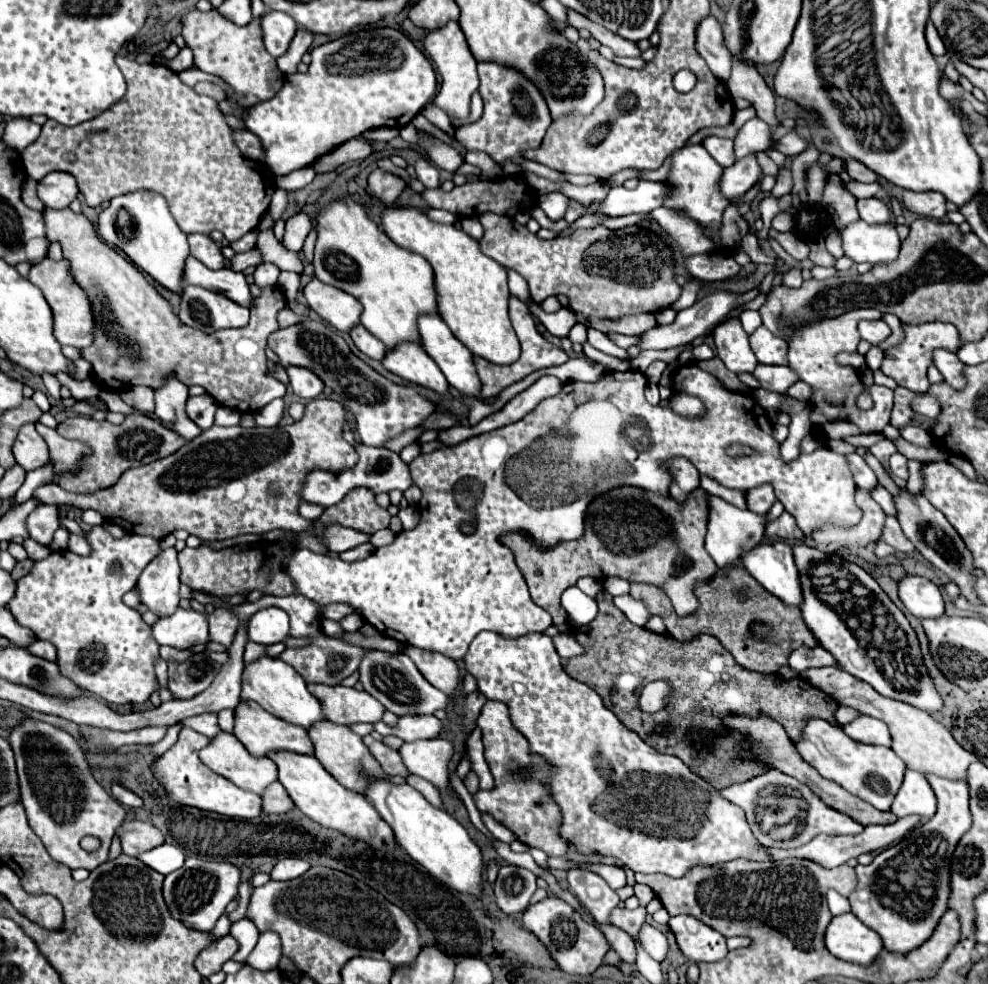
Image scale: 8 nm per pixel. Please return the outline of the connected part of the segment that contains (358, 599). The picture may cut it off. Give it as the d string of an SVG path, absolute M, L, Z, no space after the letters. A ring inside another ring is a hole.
M683 365L683 367L679 367L679 371L675 371L675 373L679 373L679 375L677 375L677 377L675 377L675 379L677 379L677 389L679 389L679 391L685 391L685 393L689 393L689 395L695 395L695 397L699 397L699 399L701 399L701 401L703 401L703 403L705 403L705 407L707 407L707 415L705 415L705 417L701 417L701 419L685 419L685 417L679 417L679 415L675 415L675 413L673 413L673 411L671 411L671 407L667 407L667 409L663 409L663 407L661 407L661 405L655 405L655 407L653 407L653 405L649 405L649 403L647 403L647 399L645 399L645 395L643 395L643 389L645 389L645 375L643 375L643 373L639 373L639 371L625 371L625 373L617 373L617 371L607 371L607 373L605 373L605 375L603 375L603 377L601 377L601 379L599 379L599 381L595 381L595 383L565 383L565 385L563 385L563 389L561 389L561 393L557 393L557 395L555 395L555 397L549 397L549 399L543 399L543 401L539 401L539 403L537 403L537 407L535 407L535 409L533 409L533 411L531 411L531 413L527 413L527 415L525 415L525 417L523 417L523 419L521 419L521 421L517 421L517 423L511 423L511 425L507 425L507 427L503 427L503 429L497 429L497 431L491 431L491 432L489 432L489 433L484 433L484 434L481 434L481 435L479 435L479 436L477 436L477 437L472 437L472 438L471 438L471 439L469 439L469 441L465 441L465 443L461 443L461 445L455 445L455 447L443 447L443 449L439 449L439 451L433 451L433 453L429 453L429 455L419 455L419 457L417 457L417 459L413 459L413 461L411 461L411 463L409 463L409 471L411 471L411 479L413 479L413 483L415 483L415 485L417 485L417 487L419 487L419 489L421 489L421 493L423 493L423 497L421 497L421 501L419 501L419 511L421 511L421 521L419 521L419 525L417 525L417 527L415 527L415 529L411 529L411 531L401 531L401 533L399 533L399 535L397 535L397 539L395 539L395 541L393 541L393 545L387 545L387 547L381 547L381 549L375 549L375 551L373 551L373 553L371 553L371 555L369 555L369 557L365 557L365 559L361 559L361 561L353 561L353 563L347 563L347 561L341 561L341 559L339 559L339 557L331 557L331 555L321 555L321 553L313 553L313 551L309 551L309 549L297 549L297 551L295 551L295 553L293 553L293 555L291 555L291 559L289 559L289 569L287 569L287 573L289 573L289 577L291 577L291 581L293 581L293 583L295 583L295 587L297 587L297 593L299 593L299 595L303 595L303 597L307 597L307 599L311 599L311 601L315 601L315 603L317 603L317 605L329 605L329 603L347 603L347 605L351 605L351 607L353 607L353 609L355 609L355 611L357 611L357 613L361 613L361 615L363 615L363 617L365 617L365 621L369 621L369 623L371 623L371 625L373 625L373 627L375 627L375 629L377 629L377 631L379 631L379 633L381 633L381 635L387 635L387 637L393 637L393 639L397 639L397 641L401 641L401 643L407 643L407 645L413 645L413 647L421 647L421 649L427 649L427 651L437 651L437 653L443 653L443 655L447 655L447 657L451 657L451 659L455 659L455 661L459 661L459 659L461 659L461 657L463 657L463 655L465 655L465 649L467 649L467 647L469 647L469 643L471 643L471 641L473 641L473 639L475 639L475 635L477 635L477 633L479 633L479 631L483 631L483 629L489 629L489 631L495 631L495 633L501 633L501 635L505 635L505 637L521 637L521 635L525 635L525 633L535 633L535 631L539 631L539 633L541 633L541 631L545 631L545 629L547 629L547 627L551 627L551 623L553 623L553 621L551 621L551 617L549 617L549 613L547 613L547 611L545 611L545 609L541 609L541 607L539 607L539 605L535 605L535 603L533 603L533 599L531 599L531 595L529 595L529 589L527 589L527 583L525 583L525 579L523 579L523 577L521 577L521 571L519 571L519 569L517 569L517 565L515 565L515 561L513 561L513 553L511 553L511 549L509 549L509 547L505 547L505 545L501 545L501 543L499 543L499 541L497 541L497 537L499 537L499 535L501 535L501 533L505 533L505 531L509 531L509 529L525 529L525 531L527 531L527 533L533 533L533 537L535 537L535 541L537 541L537 545L545 545L545 547L549 547L549 545L555 545L555 543L557 543L557 541L563 541L563 539L577 539L577 537L581 537L581 535L583 535L583 517L585 517L585 509L587 509L587 505L589 505L589 501L591 501L591 499L593 499L593 497L597 497L597 495L601 495L601 493L603 493L603 491L605 491L605 489L613 489L613 487L617 487L617 485L637 485L637 487L641 487L641 489L651 489L651 491L657 491L657 493L669 493L669 481L671 481L671 477L669 477L669 473L667 473L667 459L669 459L669 457L673 457L673 455L685 455L685 457L687 457L687 459L689 459L689 461L691 461L691 463L693 463L693 465L695 465L695 467L697 467L697 469L699 469L699 471L701 471L701 473L705 473L705 475L709 475L709 477L713 477L713 479L715 479L715 481L719 481L719 483L721 483L721 485L725 485L725 487L729 487L729 489L741 489L741 491L749 491L749 489L753 489L753 487L757 487L757 485L763 485L763 483L773 483L773 487L775 487L775 495L777 495L777 499L779 499L779 501L781 501L781 503L783 503L783 507L785 507L785 511L787 511L787 513L791 513L791 515L793 515L793 517L795 517L795 519L797 519L797 525L799 525L799 529L801 529L801 531L803 531L803 533L805 533L805 537L809 537L809 535L813 535L813 533L815 533L815 531L817 531L817 529L821 529L821 527L823 527L823 525L839 525L839 527L853 527L853 525L857 525L857 523L859 523L859 519L861 519L861 509L859 509L859 507L857 507L857 505L855 505L855 499L853 499L853 497L855 497L855 489L857 489L857 485L855 485L855 481L853 481L853 475L851 475L851 471L849 471L849 465L847 465L847 461L845 461L845 457L843 457L843 455L839 455L839 453L833 453L833 451L831 451L831 449L817 449L817 451L815 451L815 453L811 453L811 455L799 455L799 459L795 459L795 461L793 461L793 463L789 463L789 465L787 465L787 463L783 463L783 461L781 461L781 455L779 455L779 443L777 443L777 441L775 441L775 439L773 439L773 425L771 425L771 423L769 423L769 419L767 419L767 417L765 417L765 413L763 413L763 411L759 411L759 413L757 413L757 409L761 409L761 407L759 407L759 403L757 403L757 401L755 401L755 399L753 399L753 397L747 397L747 395L741 395L741 393L735 393L735 391L725 391L725 389L723 389L723 387L721 387L721 385L719 385L719 381L717 381L717 379L715 379L715 377L711 377L711 375L709 375L709 373L705 373L705 371L701 371L701 369L699 369L699 367L697 367L697 365ZM735 441L739 441L739 443L743 443L743 445L749 445L749 447L753 447L753 449L755 449L755 451L757 451L757 453L755 453L755 455L749 455L749 457L741 457L741 459L731 459L731 457L729 457L729 455L725 455L725 447L727 447L727 445L731 445L731 443L735 443ZM467 519L469 519L469 521L476 521L476 531L475 531L475 532L474 532L474 533L473 533L473 535L463 535L463 533L461 533L461 531L459 531L459 523L461 523L461 521L467 521Z

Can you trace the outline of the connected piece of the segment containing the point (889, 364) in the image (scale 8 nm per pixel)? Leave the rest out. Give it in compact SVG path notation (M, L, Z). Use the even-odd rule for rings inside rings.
M943 321L921 323L921 325L903 323L903 331L905 331L905 339L901 343L897 343L895 347L885 351L881 371L887 377L895 379L895 383L899 387L905 387L913 393L927 393L931 387L931 383L927 379L927 369L933 365L933 351L935 349L947 349L951 353L957 353L961 349L963 341L959 339L959 331L951 323L943 323Z

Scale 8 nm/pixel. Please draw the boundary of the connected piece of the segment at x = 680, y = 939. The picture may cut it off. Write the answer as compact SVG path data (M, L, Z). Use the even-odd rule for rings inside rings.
M677 915L669 921L677 945L691 961L719 961L727 955L725 937L691 915Z

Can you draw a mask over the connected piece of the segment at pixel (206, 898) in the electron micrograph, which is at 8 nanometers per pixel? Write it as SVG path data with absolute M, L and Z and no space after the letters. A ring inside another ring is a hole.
M187 857L183 867L169 873L163 881L163 899L173 919L181 921L189 929L197 929L209 933L217 919L223 915L229 901L237 897L239 885L239 869L231 863L213 863L201 861L197 857Z

